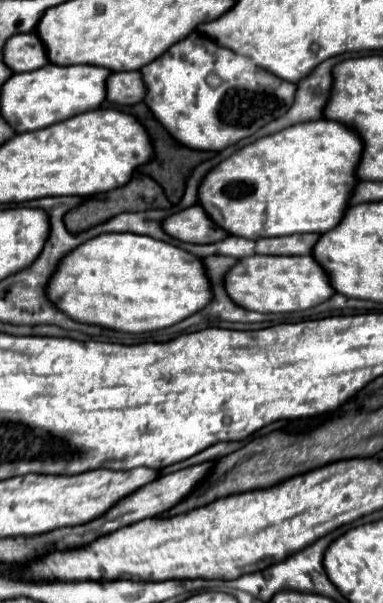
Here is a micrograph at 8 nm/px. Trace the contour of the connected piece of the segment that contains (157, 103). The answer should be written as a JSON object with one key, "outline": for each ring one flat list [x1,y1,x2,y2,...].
{"outline":[[197,31,175,43,151,65,145,65,141,73,147,85,145,103,155,113,159,123,179,143,199,151,223,151,225,147,251,137,263,125,283,117,289,111,289,105,293,105,293,83,259,69,249,57,237,55,231,49,217,45,213,39]]}

